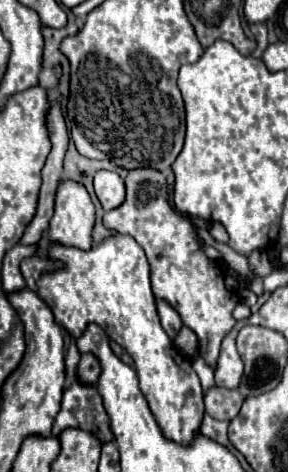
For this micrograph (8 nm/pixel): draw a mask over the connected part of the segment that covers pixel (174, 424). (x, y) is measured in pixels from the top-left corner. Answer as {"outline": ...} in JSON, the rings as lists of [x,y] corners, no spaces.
{"outline":[[[117,234],[93,246],[89,252],[53,244],[49,256],[65,262],[63,270],[43,274],[37,280],[37,294],[51,308],[55,322],[73,338],[77,338],[77,330],[97,324],[111,340],[123,346],[135,360],[139,388],[161,432],[167,440],[189,446],[197,438],[203,422],[203,390],[191,360],[175,348],[159,322],[151,290],[151,266],[143,248],[131,236]]]}

